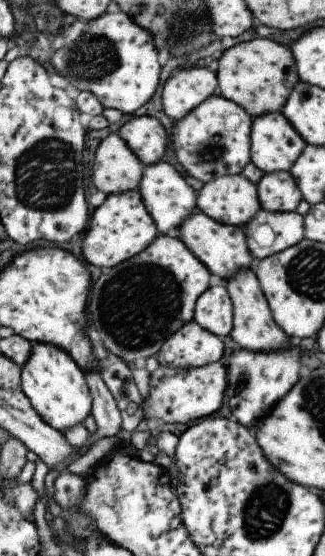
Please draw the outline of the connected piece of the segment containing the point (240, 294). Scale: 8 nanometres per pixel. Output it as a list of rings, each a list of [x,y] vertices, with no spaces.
[[[240,268],[225,280],[225,288],[232,306],[232,325],[230,337],[239,347],[255,352],[269,352],[287,348],[296,341],[290,339],[272,319],[266,300],[260,291],[254,269]]]

